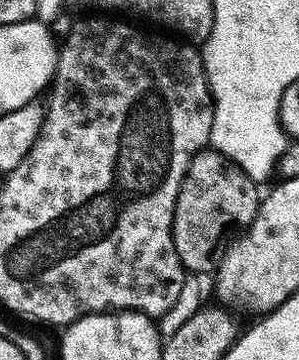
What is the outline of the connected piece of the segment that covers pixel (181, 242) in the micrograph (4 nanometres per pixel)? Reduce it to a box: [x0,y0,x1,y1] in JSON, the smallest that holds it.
[173,148,260,273]

